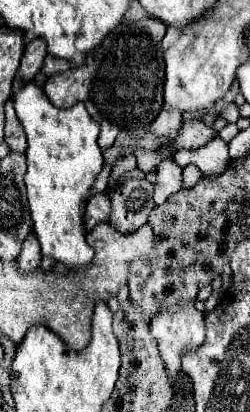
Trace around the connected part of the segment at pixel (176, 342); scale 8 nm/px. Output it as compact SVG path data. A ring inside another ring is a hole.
M194 301L184 307L160 311L150 323L152 335L158 341L168 375L174 379L180 371L180 355L202 345L206 337L204 315L194 307Z

